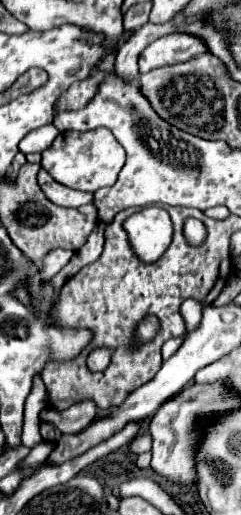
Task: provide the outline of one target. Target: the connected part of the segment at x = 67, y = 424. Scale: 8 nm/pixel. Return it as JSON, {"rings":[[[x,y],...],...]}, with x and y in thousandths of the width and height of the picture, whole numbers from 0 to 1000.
{"rings":[[[340,779],[340,783],[299,786],[257,798],[183,792],[166,800],[166,817],[232,825],[241,833],[257,833],[257,841],[315,845],[315,841],[349,837],[390,817],[398,798],[407,798],[407,790],[390,779]]]}

